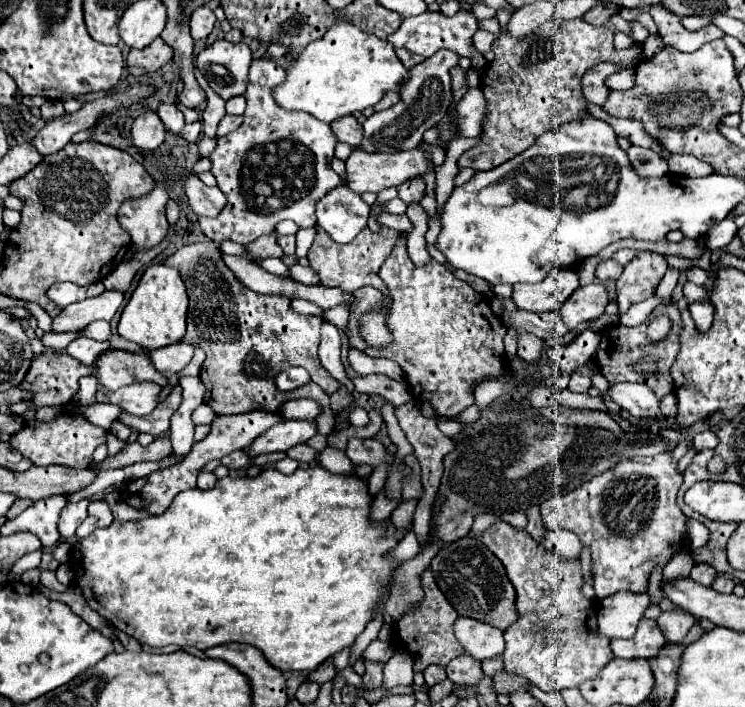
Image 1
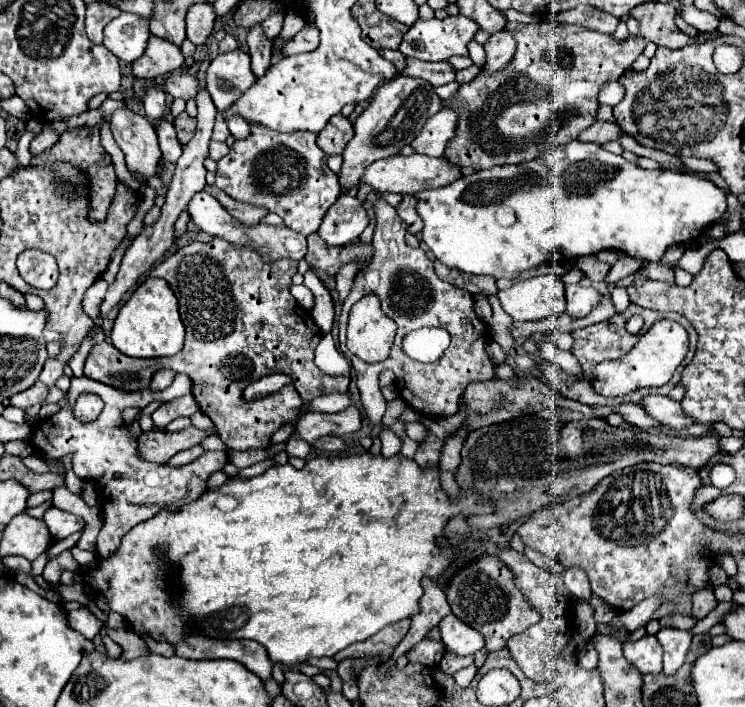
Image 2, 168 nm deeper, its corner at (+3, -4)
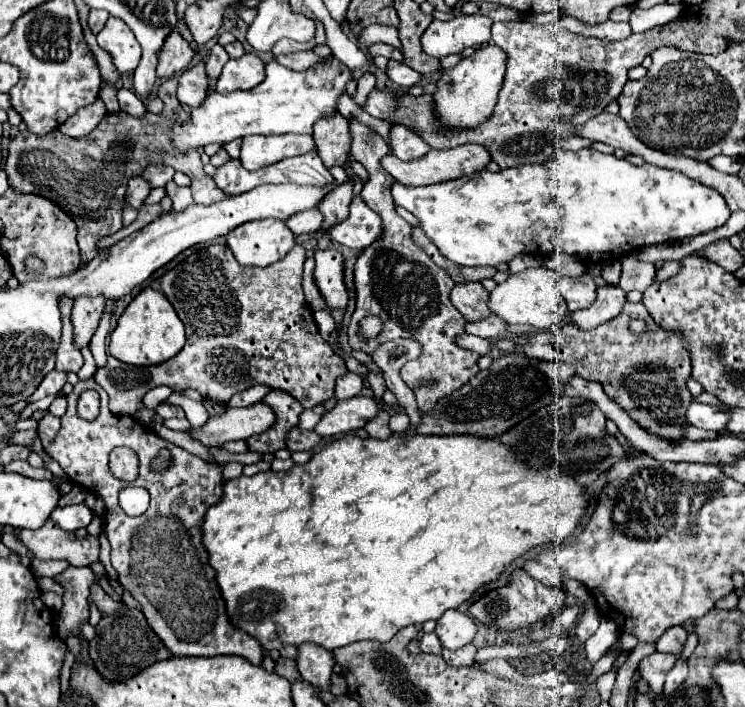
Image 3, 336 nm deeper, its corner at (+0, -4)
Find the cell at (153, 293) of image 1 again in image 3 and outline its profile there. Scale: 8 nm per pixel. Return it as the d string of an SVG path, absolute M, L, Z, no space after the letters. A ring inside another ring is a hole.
M145 287L119 317L115 331L111 333L109 353L119 361L131 365L157 365L175 357L185 345L185 327L177 317L173 305L161 291Z

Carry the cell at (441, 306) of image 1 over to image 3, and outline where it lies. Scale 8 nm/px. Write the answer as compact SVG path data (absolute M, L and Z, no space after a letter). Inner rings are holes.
M351 119L351 155L367 169L369 181L363 185L361 197L363 201L383 219L381 237L361 251L361 257L355 263L355 313L351 315L351 323L347 329L349 347L353 351L365 351L373 355L373 351L395 337L413 337L423 345L423 355L415 361L409 361L401 367L401 379L415 391L417 405L421 413L429 413L435 409L439 399L451 395L461 385L465 385L471 377L479 373L477 361L479 353L463 349L455 343L457 335L465 333L467 321L449 301L449 293L455 287L453 279L439 269L431 257L411 241L411 225L395 213L395 203L391 197L393 179L379 165L379 159L389 153L387 143L379 137L371 137L371 129L359 125L359 121ZM365 315L377 315L383 319L385 329L375 343L361 343L357 337L359 321Z

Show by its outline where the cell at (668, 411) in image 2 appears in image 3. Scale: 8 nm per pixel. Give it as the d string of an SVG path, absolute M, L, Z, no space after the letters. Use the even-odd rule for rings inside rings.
M691 401L691 405L685 411L685 419L687 419L687 425L699 427L699 429L721 431L725 429L725 423L727 423L725 409L727 407L711 407L711 405Z

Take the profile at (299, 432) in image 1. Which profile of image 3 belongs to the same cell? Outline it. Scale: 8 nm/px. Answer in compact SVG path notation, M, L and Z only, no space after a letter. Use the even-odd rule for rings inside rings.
M351 397L347 401L339 401L331 411L327 411L319 423L315 425L315 431L321 437L331 435L345 435L355 429L361 429L367 421L371 421L379 411L379 405L373 397Z

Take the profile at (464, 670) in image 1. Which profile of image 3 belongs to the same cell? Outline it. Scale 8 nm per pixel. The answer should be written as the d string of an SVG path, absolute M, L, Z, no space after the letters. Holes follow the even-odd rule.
M465 645L459 651L447 651L443 649L443 659L453 667L471 667L475 663L477 649L473 645Z

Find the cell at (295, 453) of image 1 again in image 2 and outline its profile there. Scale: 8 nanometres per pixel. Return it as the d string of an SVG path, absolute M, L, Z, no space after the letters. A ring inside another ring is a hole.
M296 433L286 443L286 453L290 457L306 457L308 451L310 451L310 445L304 439L300 439Z

